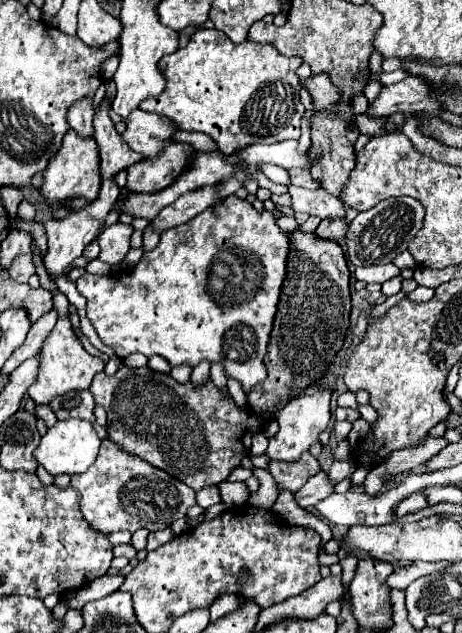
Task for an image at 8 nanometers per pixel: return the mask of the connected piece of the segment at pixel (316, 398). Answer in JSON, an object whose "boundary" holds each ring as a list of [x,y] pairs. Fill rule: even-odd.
{"boundary":[[[321,385],[321,391],[317,391],[315,395],[299,395],[299,397],[295,397],[295,401],[287,403],[287,405],[277,413],[279,433],[269,439],[267,455],[269,455],[271,459],[295,461],[301,453],[309,451],[309,447],[319,441],[319,433],[325,431],[327,425],[329,425],[329,421],[331,421],[329,401],[331,401],[331,385]]]}

